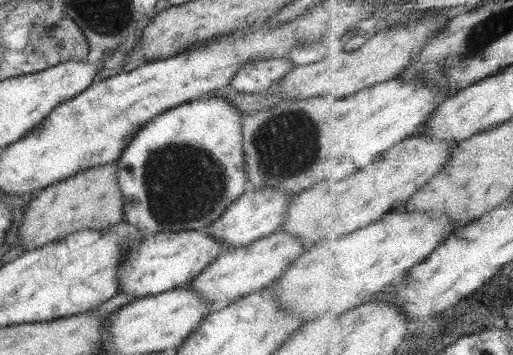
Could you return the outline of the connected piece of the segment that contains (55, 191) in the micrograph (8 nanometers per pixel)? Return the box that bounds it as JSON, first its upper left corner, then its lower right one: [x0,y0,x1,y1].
[17,163,123,251]

